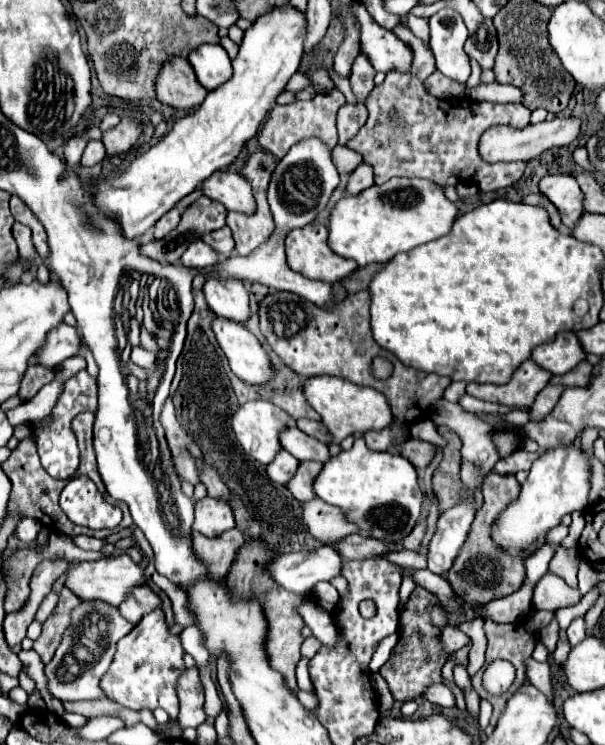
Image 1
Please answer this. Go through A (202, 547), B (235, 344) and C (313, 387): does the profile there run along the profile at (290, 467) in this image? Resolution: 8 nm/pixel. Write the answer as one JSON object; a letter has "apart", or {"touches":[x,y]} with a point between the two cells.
{"A":"apart","B":"apart","C":"apart"}

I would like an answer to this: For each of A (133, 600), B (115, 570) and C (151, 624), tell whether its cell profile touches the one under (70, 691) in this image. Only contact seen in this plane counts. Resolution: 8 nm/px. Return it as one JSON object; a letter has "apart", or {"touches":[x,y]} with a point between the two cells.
{"A":{"touches":[125,617]},"B":{"touches":[100,601]},"C":{"touches":[112,659]}}

